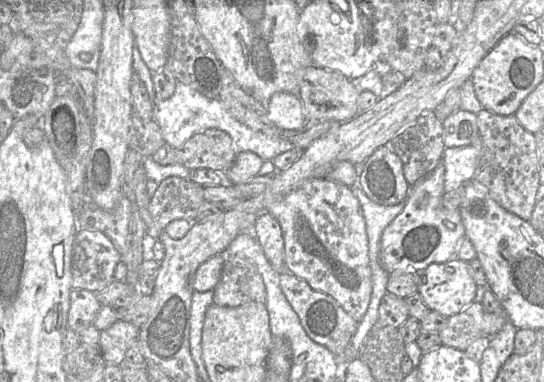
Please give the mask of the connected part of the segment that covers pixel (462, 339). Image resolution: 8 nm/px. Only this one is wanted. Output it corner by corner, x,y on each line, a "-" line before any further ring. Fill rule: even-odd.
472,302
458,314
448,318
446,326
438,332
441,344
458,350
466,351
469,344
480,337
493,337
506,323
508,317
503,313
488,312
479,302

